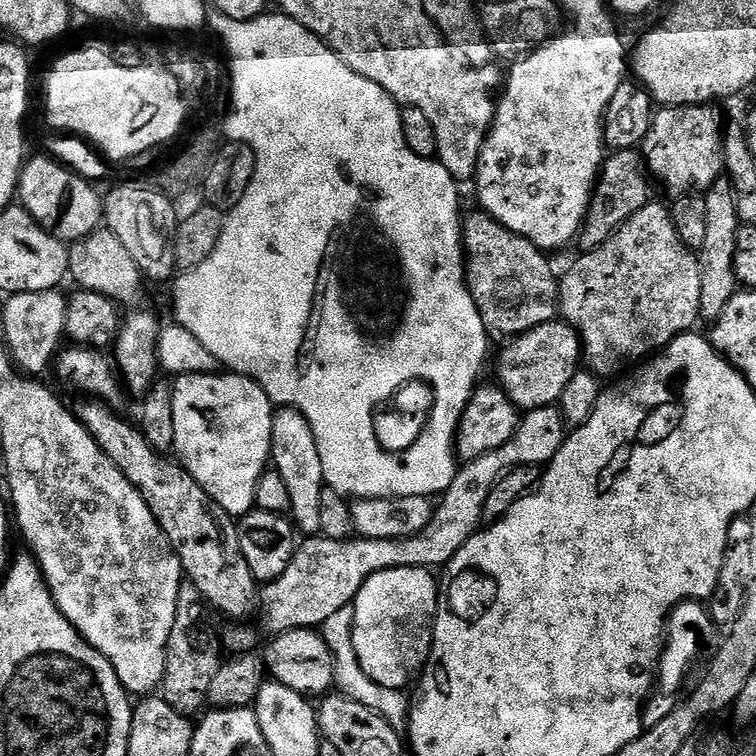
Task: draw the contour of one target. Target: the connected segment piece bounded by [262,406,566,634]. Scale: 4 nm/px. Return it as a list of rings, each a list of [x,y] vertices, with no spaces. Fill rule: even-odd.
[[[549,406],[547,408],[531,409],[521,419],[520,425],[516,428],[516,436],[506,446],[498,450],[490,450],[490,454],[482,454],[482,458],[469,460],[457,471],[454,482],[449,486],[447,492],[443,493],[442,499],[435,505],[432,513],[432,521],[425,532],[421,532],[415,538],[407,540],[365,540],[353,538],[350,540],[326,540],[323,538],[308,538],[297,547],[294,558],[282,574],[282,578],[265,583],[262,588],[262,616],[264,612],[264,624],[269,628],[270,633],[279,634],[282,632],[294,631],[296,628],[319,629],[336,611],[349,607],[355,601],[358,590],[369,580],[375,572],[381,572],[387,568],[427,568],[436,570],[436,567],[447,566],[470,542],[470,538],[481,531],[484,524],[484,507],[486,500],[490,498],[490,492],[494,490],[496,483],[506,473],[514,468],[540,468],[551,464],[558,450],[562,450],[566,439],[566,425],[564,416],[560,413],[559,407]]]

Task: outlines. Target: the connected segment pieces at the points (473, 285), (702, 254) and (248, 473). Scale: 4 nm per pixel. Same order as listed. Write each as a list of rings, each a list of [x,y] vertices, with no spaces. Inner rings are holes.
[[[475,211],[462,220],[464,277],[489,337],[511,342],[538,326],[553,323],[560,310],[560,281],[548,261],[551,259],[534,242],[506,230],[490,213]]]
[[[721,178],[703,193],[706,202],[706,242],[698,249],[700,273],[702,274],[702,302],[700,314],[705,321],[714,322],[726,310],[726,302],[734,298],[738,290],[736,279],[736,247],[739,244],[739,234],[742,221],[736,205],[736,189],[731,180]]]
[[[190,374],[189,376],[177,376],[172,384],[172,397],[174,398],[174,456],[179,463],[183,464],[185,470],[210,494],[210,498],[222,510],[226,510],[229,516],[239,518],[247,512],[256,508],[256,491],[258,482],[264,477],[266,469],[269,467],[272,458],[272,418],[274,415],[274,405],[272,399],[265,394],[262,386],[258,386],[248,376],[237,376],[235,374],[213,374],[211,376],[199,376]]]

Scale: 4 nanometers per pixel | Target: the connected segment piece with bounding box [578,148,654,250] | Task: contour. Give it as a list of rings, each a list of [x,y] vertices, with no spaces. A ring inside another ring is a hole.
[[[627,148],[621,152],[612,152],[600,169],[600,179],[596,182],[590,215],[578,240],[581,249],[597,248],[599,244],[606,242],[606,238],[613,236],[626,221],[638,214],[638,210],[645,208],[653,199],[652,188],[654,189],[654,184],[650,179],[647,163],[637,149]]]

